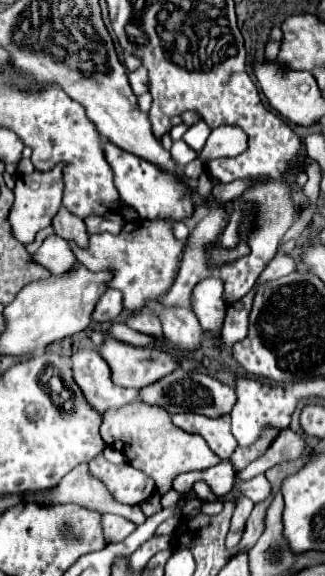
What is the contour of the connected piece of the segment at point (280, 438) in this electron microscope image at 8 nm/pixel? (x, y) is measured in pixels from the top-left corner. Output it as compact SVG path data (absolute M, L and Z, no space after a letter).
M291 429L279 431L279 435L275 437L275 441L269 445L269 449L261 457L257 457L255 461L251 461L245 469L241 469L235 475L235 485L253 479L259 473L265 473L269 467L273 467L273 465L277 465L281 461L289 461L289 459L299 457L301 451L303 451L303 445L305 443L303 443L301 435L293 433Z

